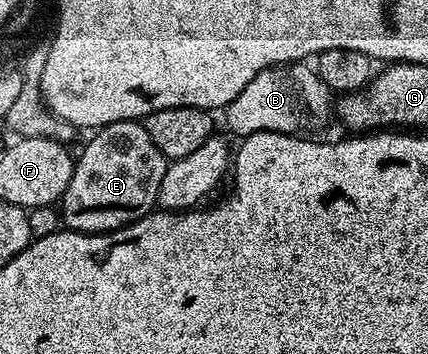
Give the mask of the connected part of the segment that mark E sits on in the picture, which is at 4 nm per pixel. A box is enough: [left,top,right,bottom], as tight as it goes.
[61,121,168,234]

